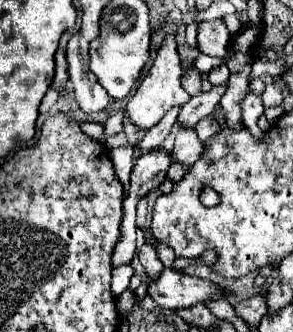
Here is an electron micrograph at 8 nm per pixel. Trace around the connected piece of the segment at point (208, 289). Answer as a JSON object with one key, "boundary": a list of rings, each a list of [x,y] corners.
{"boundary":[[[165,269],[157,279],[153,279],[149,283],[147,293],[155,301],[155,305],[163,309],[193,307],[209,299],[225,297],[221,289],[215,287],[211,281],[183,275],[183,271],[175,271],[175,269]]]}

